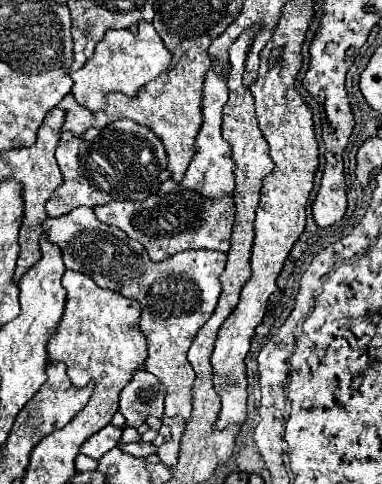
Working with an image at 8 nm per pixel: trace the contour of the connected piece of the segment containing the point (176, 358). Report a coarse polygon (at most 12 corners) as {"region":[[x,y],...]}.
{"region":[[81,206],[43,230],[69,270],[141,304],[145,370],[189,418],[187,350],[225,252],[153,262]]}

